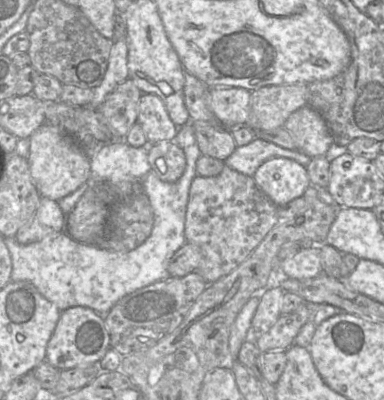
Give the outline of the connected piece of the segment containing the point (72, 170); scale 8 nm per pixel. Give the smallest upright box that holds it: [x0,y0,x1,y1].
[27,122,90,201]

